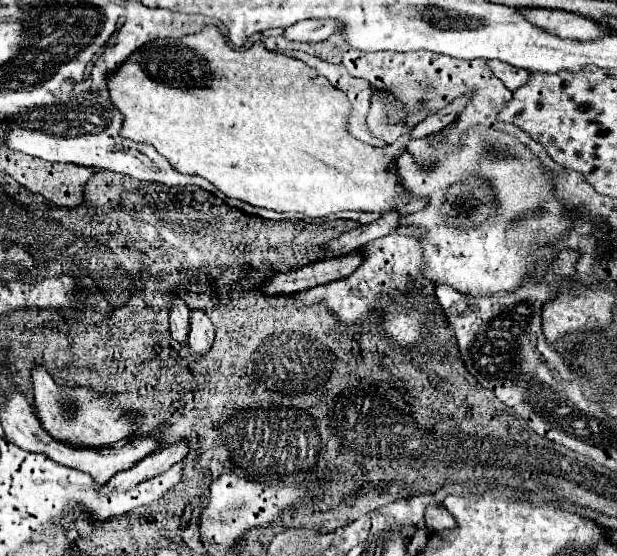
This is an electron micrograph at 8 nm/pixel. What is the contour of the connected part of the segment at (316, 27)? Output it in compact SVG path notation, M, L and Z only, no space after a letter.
M312 18L296 22L294 26L288 26L284 32L284 38L296 40L296 42L322 42L334 32L338 32L340 22L332 18Z

